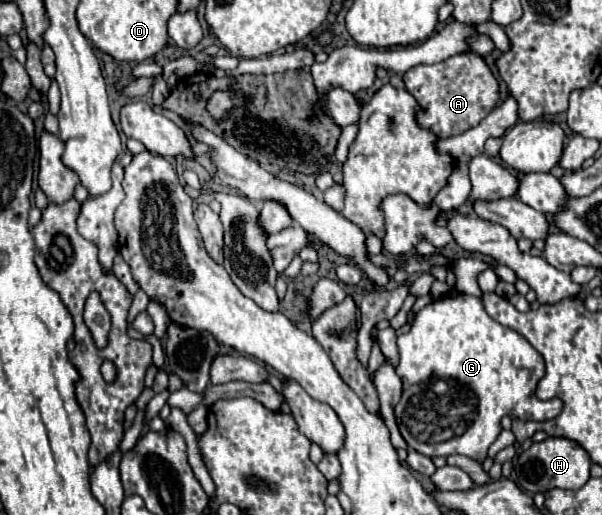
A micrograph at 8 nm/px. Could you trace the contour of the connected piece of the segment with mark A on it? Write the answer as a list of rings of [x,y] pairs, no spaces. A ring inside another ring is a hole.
[[[478,54],[452,56],[438,64],[414,66],[404,74],[406,90],[418,100],[424,112],[418,116],[420,126],[432,130],[438,138],[450,138],[474,128],[498,104],[500,88],[490,68]]]

